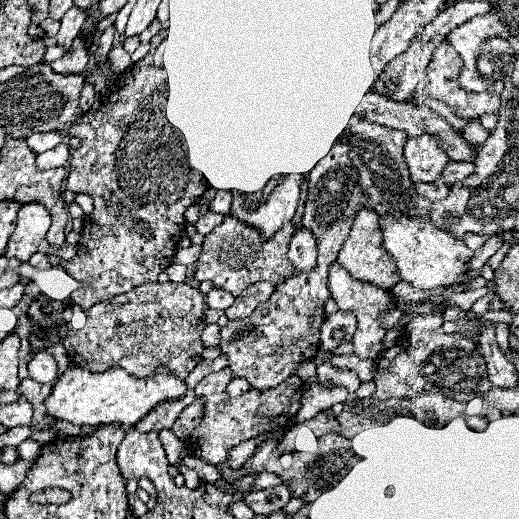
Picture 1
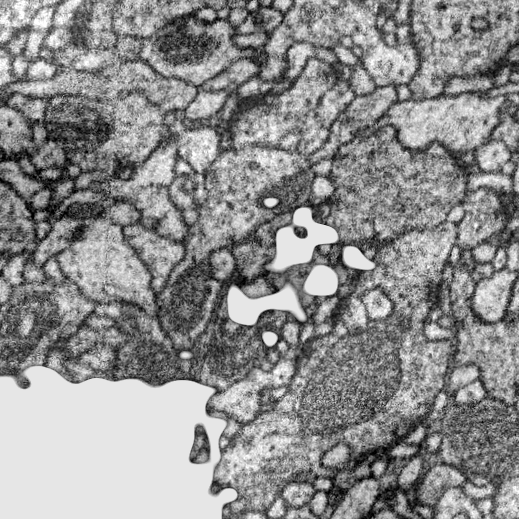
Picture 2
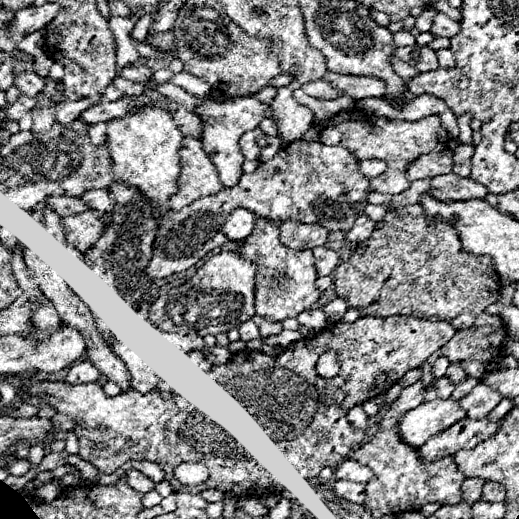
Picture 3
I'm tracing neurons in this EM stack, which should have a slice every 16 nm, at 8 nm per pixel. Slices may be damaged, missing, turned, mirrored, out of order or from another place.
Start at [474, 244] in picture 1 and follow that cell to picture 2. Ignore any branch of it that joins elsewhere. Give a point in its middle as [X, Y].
[51, 269]

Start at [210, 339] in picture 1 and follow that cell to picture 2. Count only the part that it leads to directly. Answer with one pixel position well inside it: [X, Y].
[322, 188]

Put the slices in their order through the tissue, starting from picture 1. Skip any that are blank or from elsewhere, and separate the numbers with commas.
1, 3, 2

